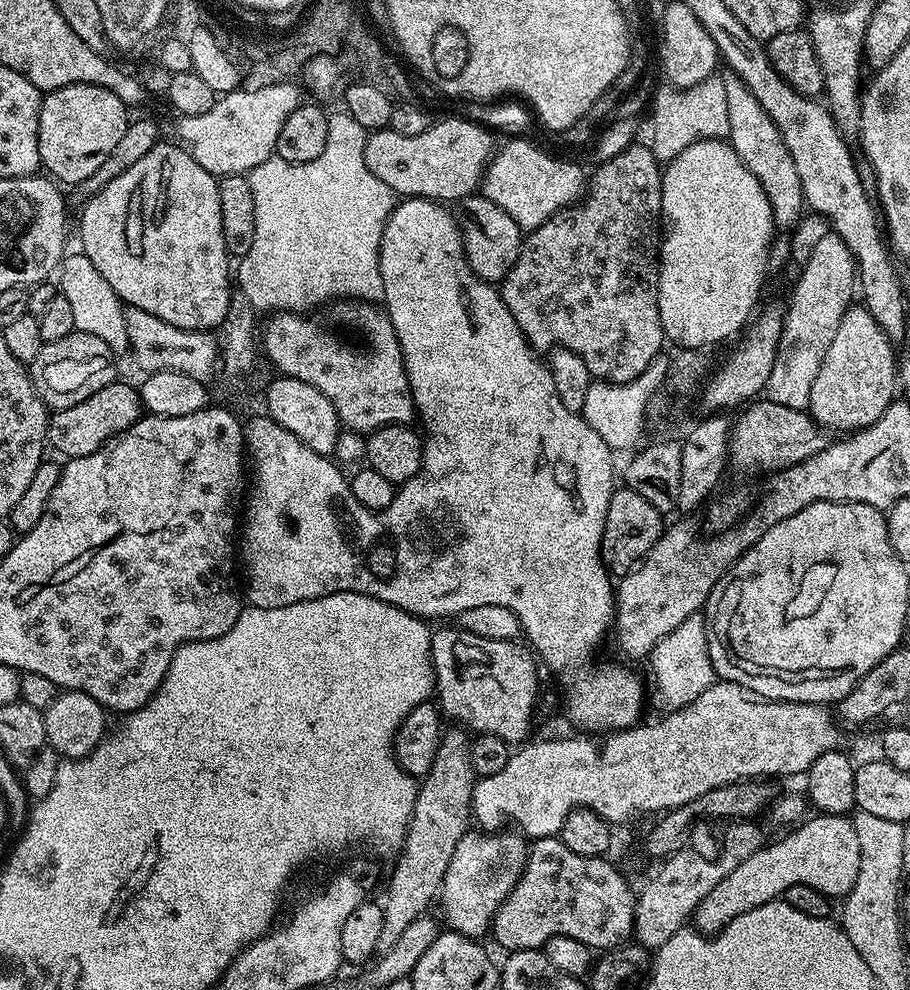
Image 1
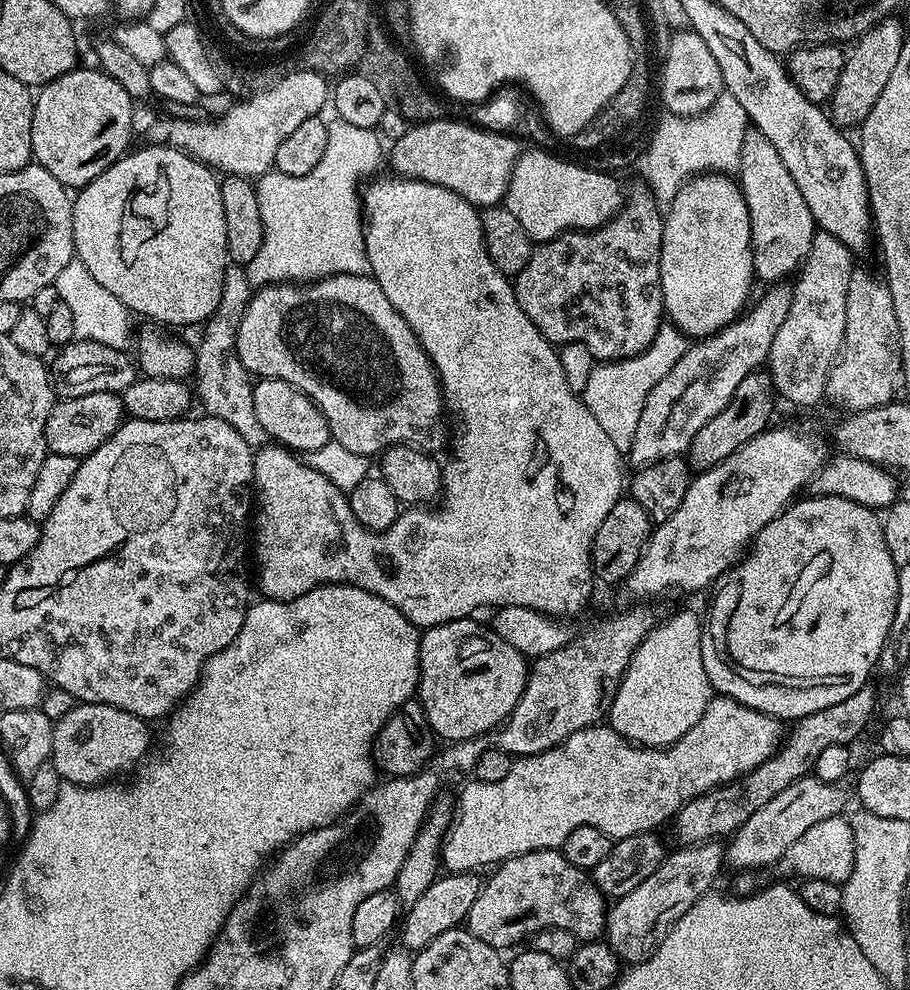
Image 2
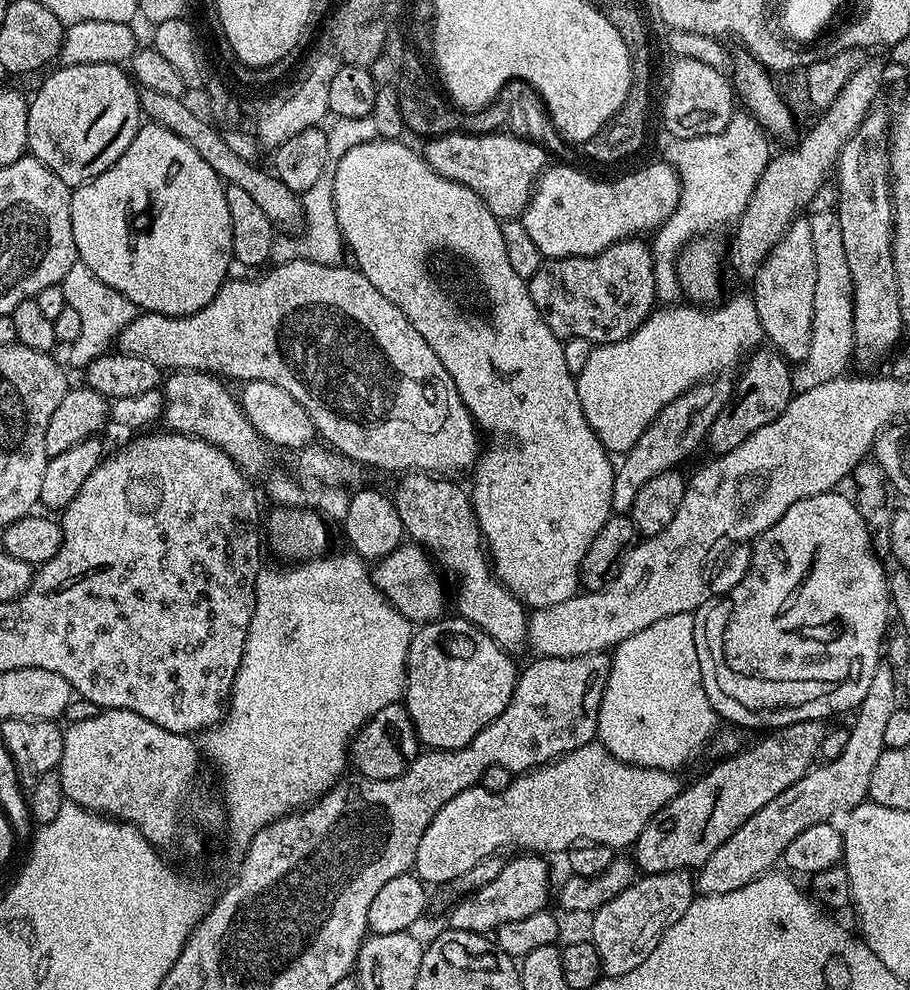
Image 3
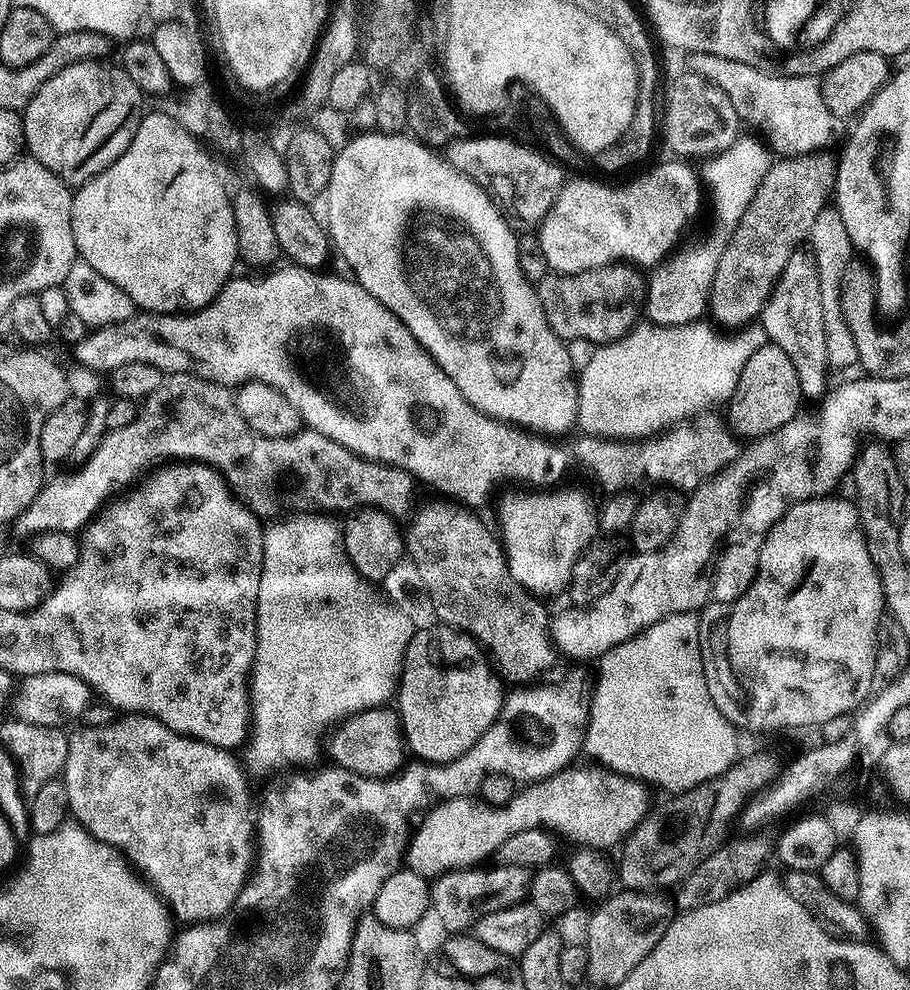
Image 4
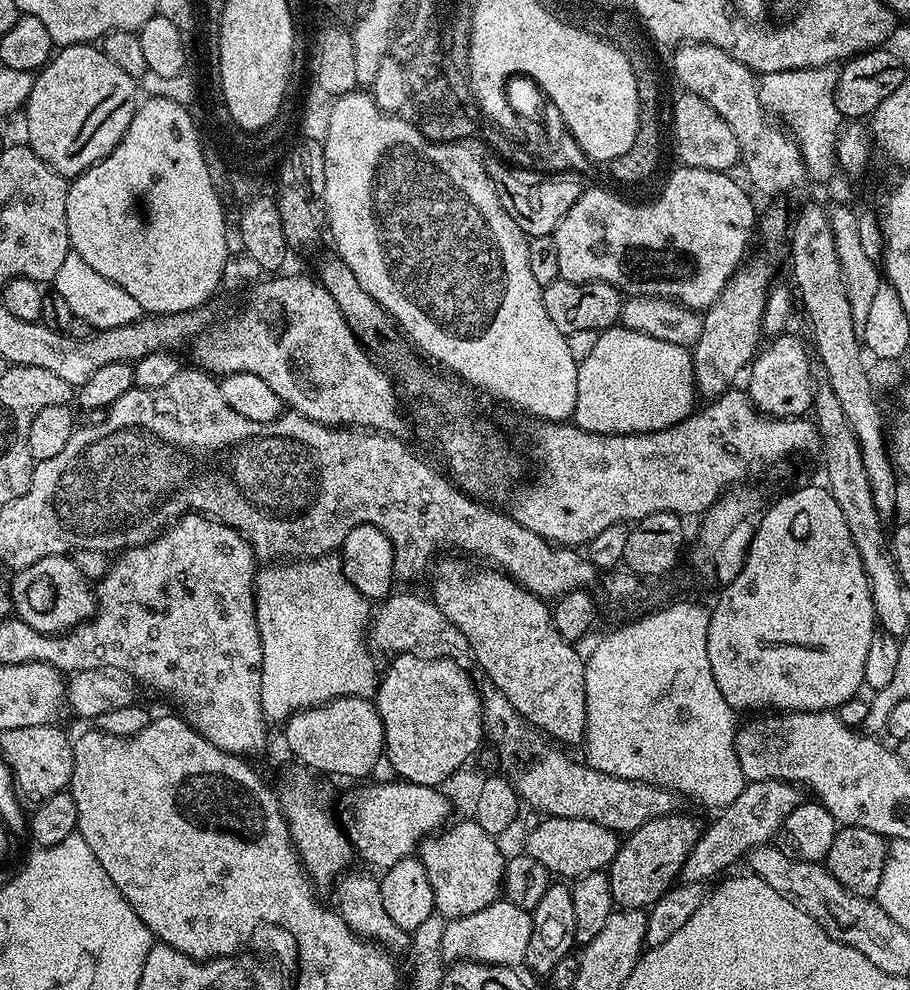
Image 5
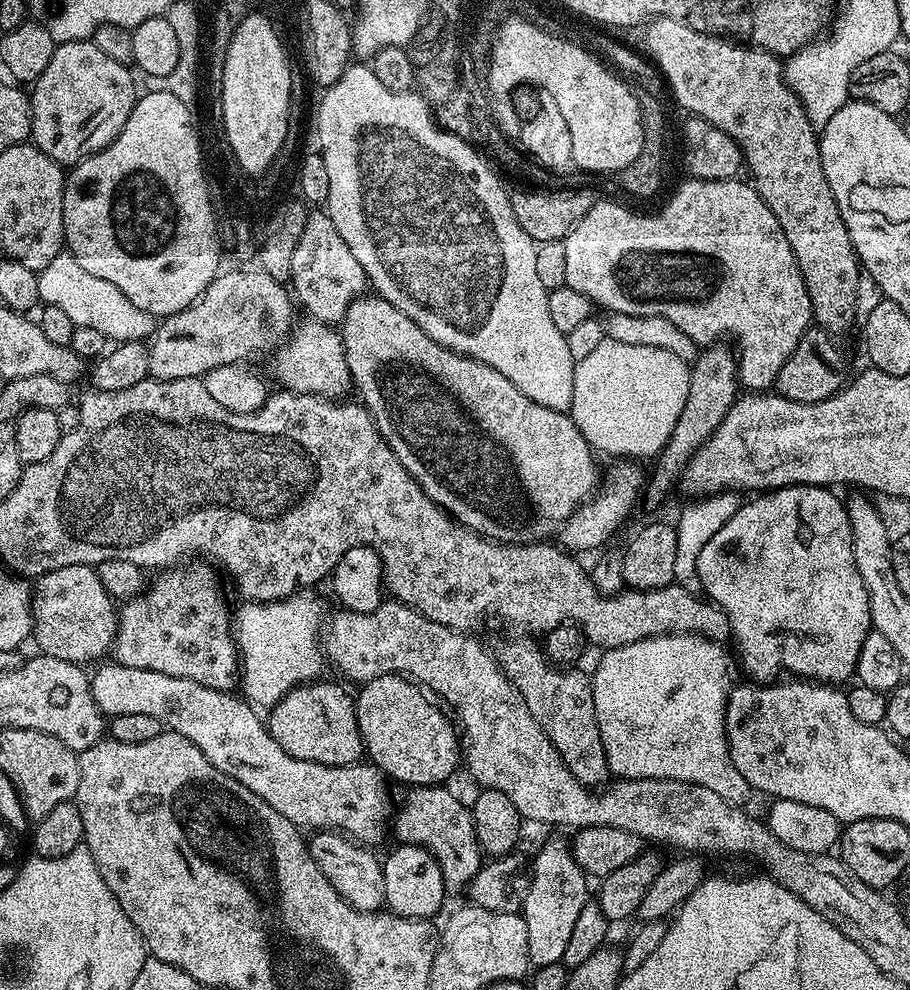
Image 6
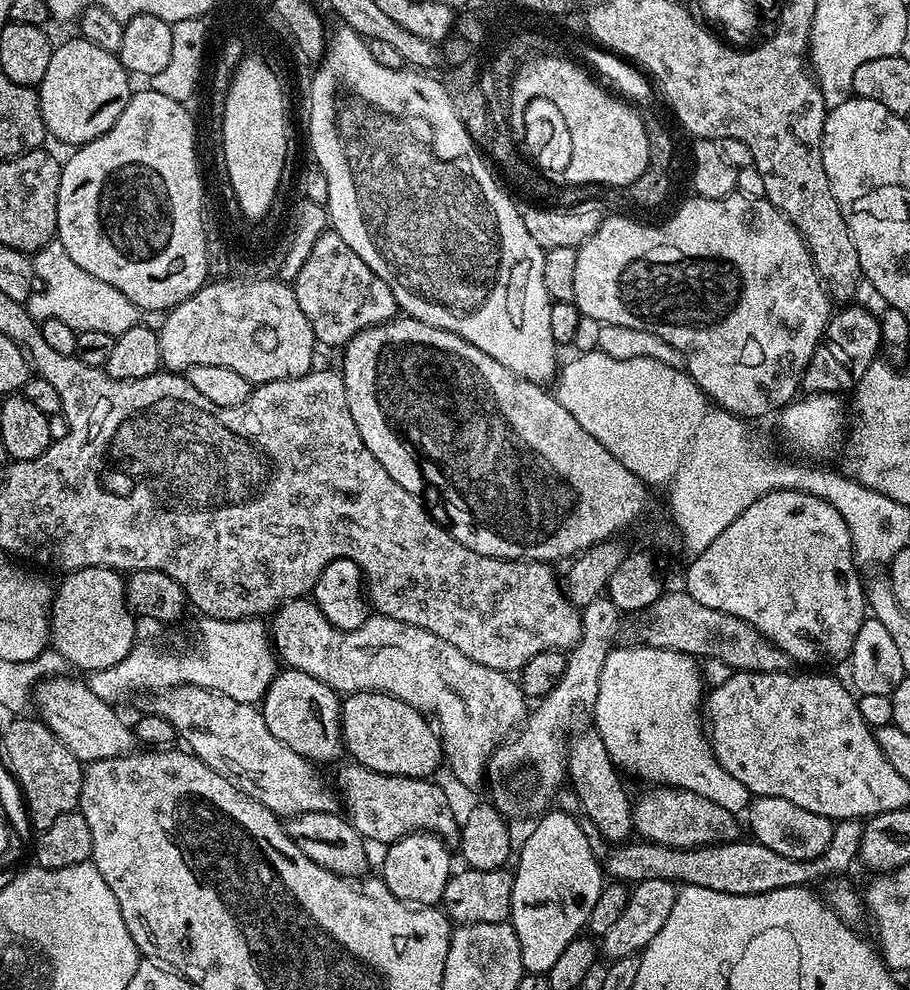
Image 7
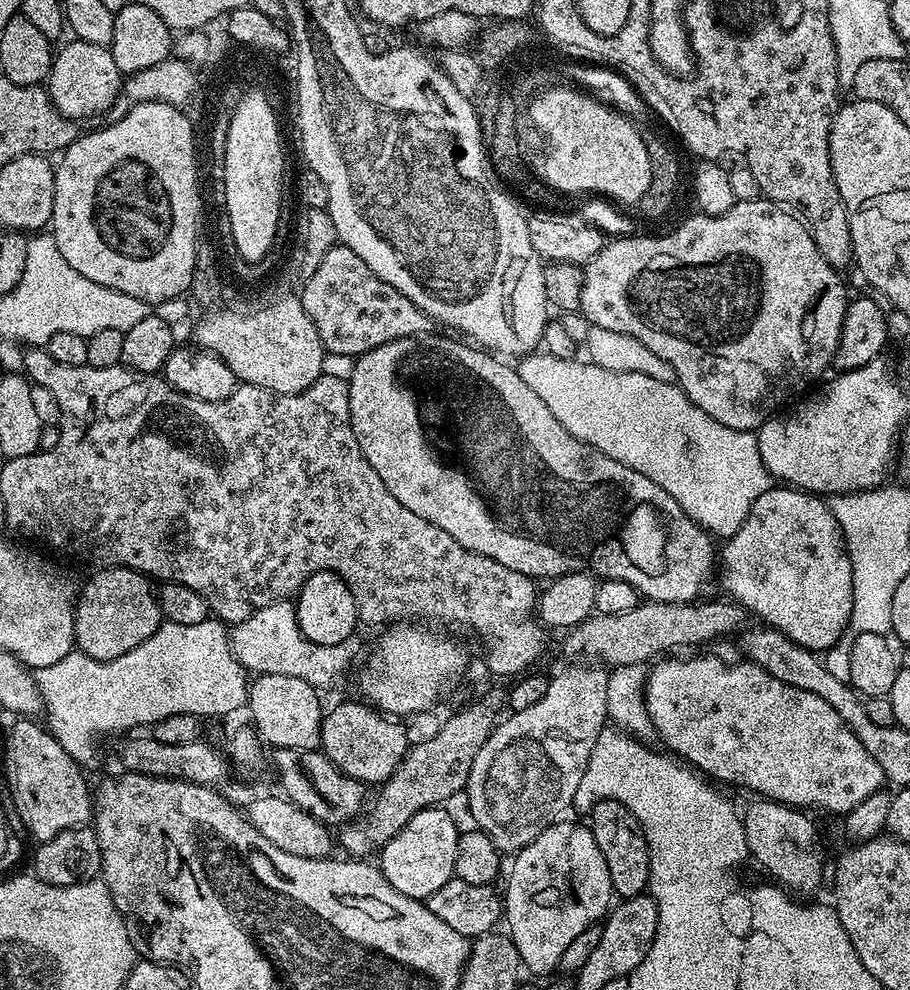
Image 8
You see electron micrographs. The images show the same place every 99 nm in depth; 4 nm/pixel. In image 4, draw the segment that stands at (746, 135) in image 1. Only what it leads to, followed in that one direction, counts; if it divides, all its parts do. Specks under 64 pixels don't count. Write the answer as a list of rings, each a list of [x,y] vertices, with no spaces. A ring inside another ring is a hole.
[[[798,250],[790,262],[786,262],[786,270],[782,270],[776,280],[774,290],[758,320],[765,337],[777,344],[794,365],[801,397],[805,401],[819,401],[829,387],[830,367],[826,352],[826,332],[823,330],[822,290],[819,289],[819,272],[811,251]]]

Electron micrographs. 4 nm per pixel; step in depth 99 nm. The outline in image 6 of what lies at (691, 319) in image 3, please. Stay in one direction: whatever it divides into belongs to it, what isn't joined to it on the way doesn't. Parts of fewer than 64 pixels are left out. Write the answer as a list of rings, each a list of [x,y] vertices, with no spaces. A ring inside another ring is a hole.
[[[605,338],[587,358],[576,361],[570,415],[582,438],[586,438],[597,453],[605,452],[611,458],[655,458],[667,446],[678,422],[678,414],[682,414],[682,406],[686,406],[689,390],[689,361],[670,354],[670,350],[658,350],[658,346],[629,346],[626,342]]]

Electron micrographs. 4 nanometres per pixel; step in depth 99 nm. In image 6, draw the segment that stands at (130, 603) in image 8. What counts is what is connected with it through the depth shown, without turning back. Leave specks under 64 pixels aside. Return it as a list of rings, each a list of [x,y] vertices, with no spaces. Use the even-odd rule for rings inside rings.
[[[83,564],[82,566],[62,566],[62,570],[50,570],[45,576],[41,576],[39,577],[39,579],[37,579],[35,581],[34,584],[34,591],[32,594],[32,635],[31,635],[31,639],[33,641],[36,640],[36,644],[39,649],[39,651],[41,653],[43,653],[43,655],[49,656],[50,658],[62,658],[62,662],[70,662],[71,664],[79,664],[81,666],[88,666],[88,663],[91,662],[91,660],[96,660],[99,661],[101,658],[104,657],[100,657],[99,656],[104,656],[107,654],[109,655],[110,649],[113,647],[113,645],[115,645],[116,643],[116,626],[118,623],[118,608],[117,605],[114,603],[114,598],[111,596],[111,594],[106,590],[106,586],[102,586],[102,578],[98,578],[98,574],[96,573],[96,569],[95,567],[93,567],[93,565],[91,564]]]

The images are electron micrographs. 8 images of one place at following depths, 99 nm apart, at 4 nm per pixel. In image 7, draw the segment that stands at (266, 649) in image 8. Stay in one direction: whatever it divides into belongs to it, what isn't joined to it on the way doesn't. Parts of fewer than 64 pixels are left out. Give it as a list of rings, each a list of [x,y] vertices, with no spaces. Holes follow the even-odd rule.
[[[311,598],[287,600],[276,609],[271,620],[270,639],[273,649],[283,663],[285,660],[288,668],[310,674],[310,678],[318,678],[318,682],[330,686],[338,694],[388,692],[431,717],[438,729],[443,759],[452,767],[450,775],[469,788],[476,790],[480,788],[480,783],[485,783],[488,762],[493,752],[509,739],[513,730],[523,725],[529,715],[529,701],[519,683],[509,673],[490,670],[490,666],[482,666],[482,662],[466,658],[462,650],[438,638],[438,634],[422,630],[422,626],[410,626],[410,622],[398,622],[398,618],[372,614],[366,622],[362,622],[362,626],[358,626],[358,630],[343,632],[324,617],[316,601]]]

